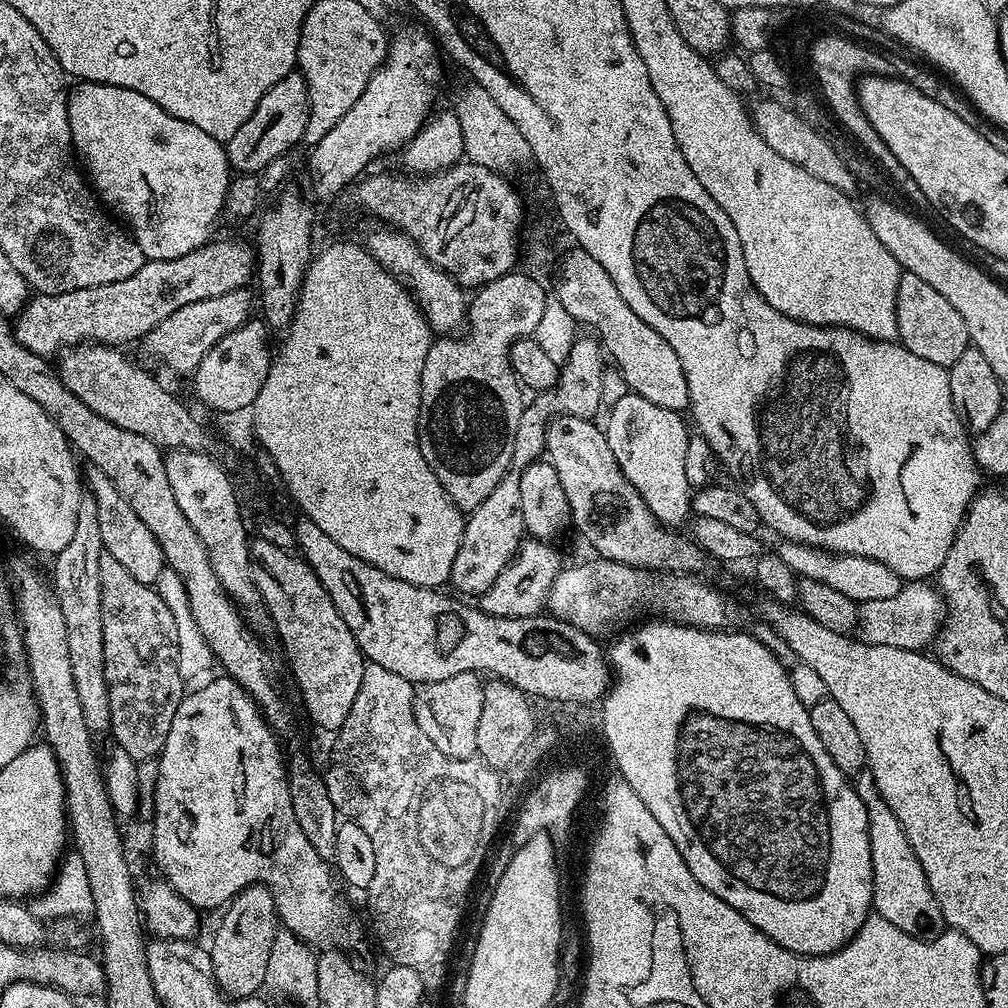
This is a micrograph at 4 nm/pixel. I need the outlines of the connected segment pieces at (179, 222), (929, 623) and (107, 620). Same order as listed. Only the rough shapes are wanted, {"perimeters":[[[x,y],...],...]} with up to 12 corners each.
{"perimeters":[[[138,90],[68,94],[75,155],[132,239],[211,237],[225,145]],[[905,583],[858,608],[865,644],[918,652],[935,641],[944,597]],[[98,558],[110,736],[155,761],[186,695],[174,614]]]}

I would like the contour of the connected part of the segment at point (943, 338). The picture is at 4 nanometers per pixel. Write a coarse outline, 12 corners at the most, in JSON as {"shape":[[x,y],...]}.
{"shape":[[909,272],[899,343],[949,369],[970,346],[962,314]]}

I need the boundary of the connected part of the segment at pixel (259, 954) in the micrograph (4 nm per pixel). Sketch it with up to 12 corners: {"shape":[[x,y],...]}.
{"shape":[[251,884],[210,943],[216,985],[257,995],[278,931],[276,903]]}

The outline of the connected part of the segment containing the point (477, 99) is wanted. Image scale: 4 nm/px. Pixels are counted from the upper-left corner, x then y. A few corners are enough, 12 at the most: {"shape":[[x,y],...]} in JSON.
{"shape":[[475,82],[456,96],[467,163],[533,163],[518,126]]}

